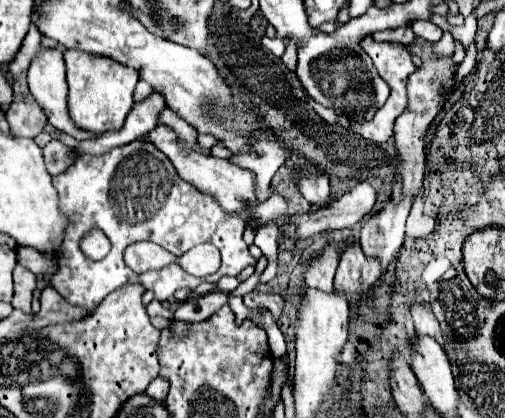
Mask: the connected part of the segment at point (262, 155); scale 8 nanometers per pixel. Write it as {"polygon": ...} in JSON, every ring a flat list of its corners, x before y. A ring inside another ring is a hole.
{"polygon":[[275,136,271,138,253,138,251,140,257,148,257,154,241,154,241,156,231,156,231,160,243,168,249,168,257,174,257,190,259,190,259,200,265,200,269,196,269,184,273,174,281,164,285,164,289,150,283,146,283,142]]}

